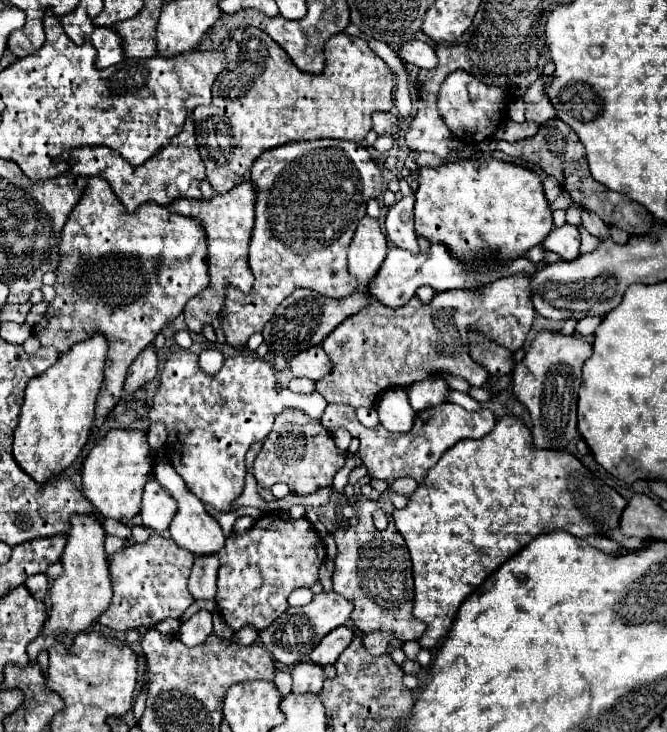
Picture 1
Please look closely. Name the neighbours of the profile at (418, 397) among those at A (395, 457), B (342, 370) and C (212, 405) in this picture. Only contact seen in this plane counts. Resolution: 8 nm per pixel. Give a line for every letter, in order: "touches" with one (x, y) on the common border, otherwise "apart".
A: touches (430, 407)
B: touches (422, 380)
C: apart

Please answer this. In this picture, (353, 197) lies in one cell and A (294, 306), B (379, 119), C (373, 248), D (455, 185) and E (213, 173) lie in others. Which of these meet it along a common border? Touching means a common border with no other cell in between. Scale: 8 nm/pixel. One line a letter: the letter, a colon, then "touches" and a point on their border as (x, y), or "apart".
A: touches (310, 290)
B: apart
C: touches (347, 253)
D: apart
E: touches (299, 141)

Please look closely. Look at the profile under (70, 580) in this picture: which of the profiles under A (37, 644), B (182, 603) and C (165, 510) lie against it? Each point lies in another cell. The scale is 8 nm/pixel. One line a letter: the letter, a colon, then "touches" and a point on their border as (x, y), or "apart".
A: touches (48, 635)
B: touches (111, 589)
C: apart

